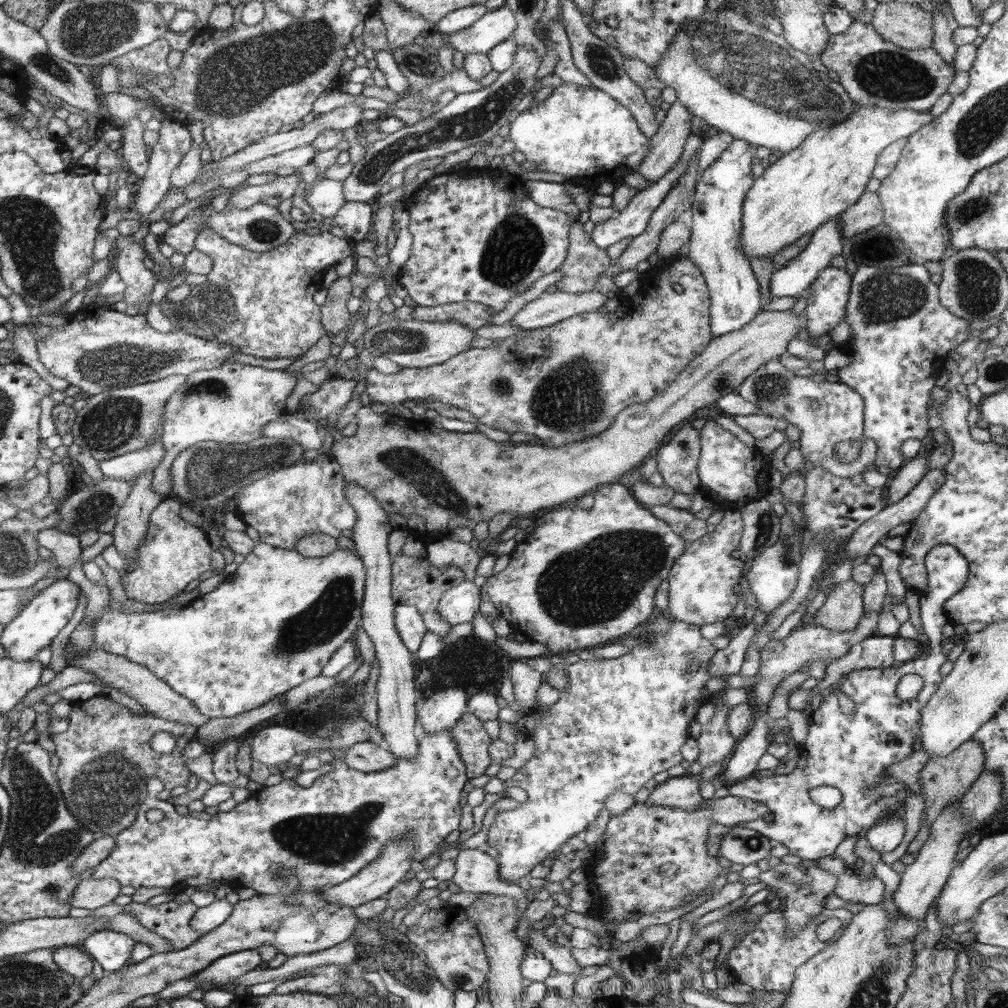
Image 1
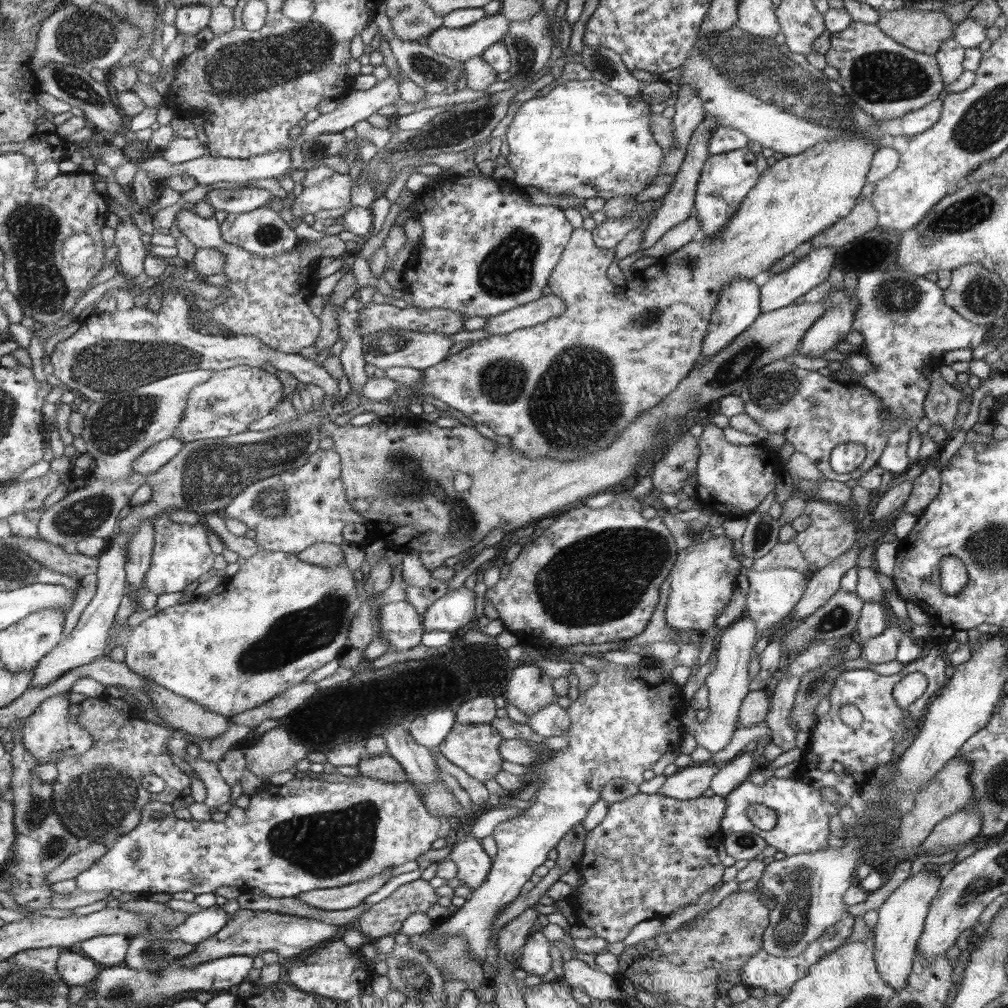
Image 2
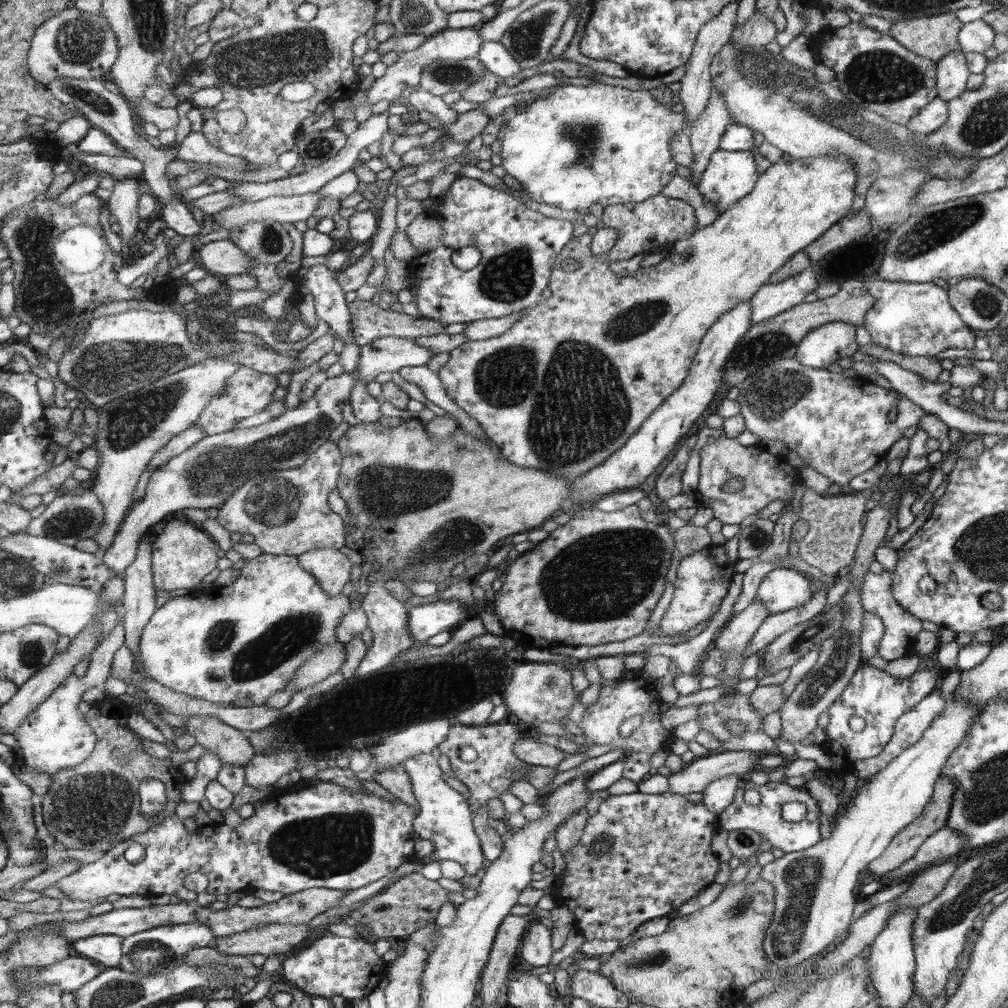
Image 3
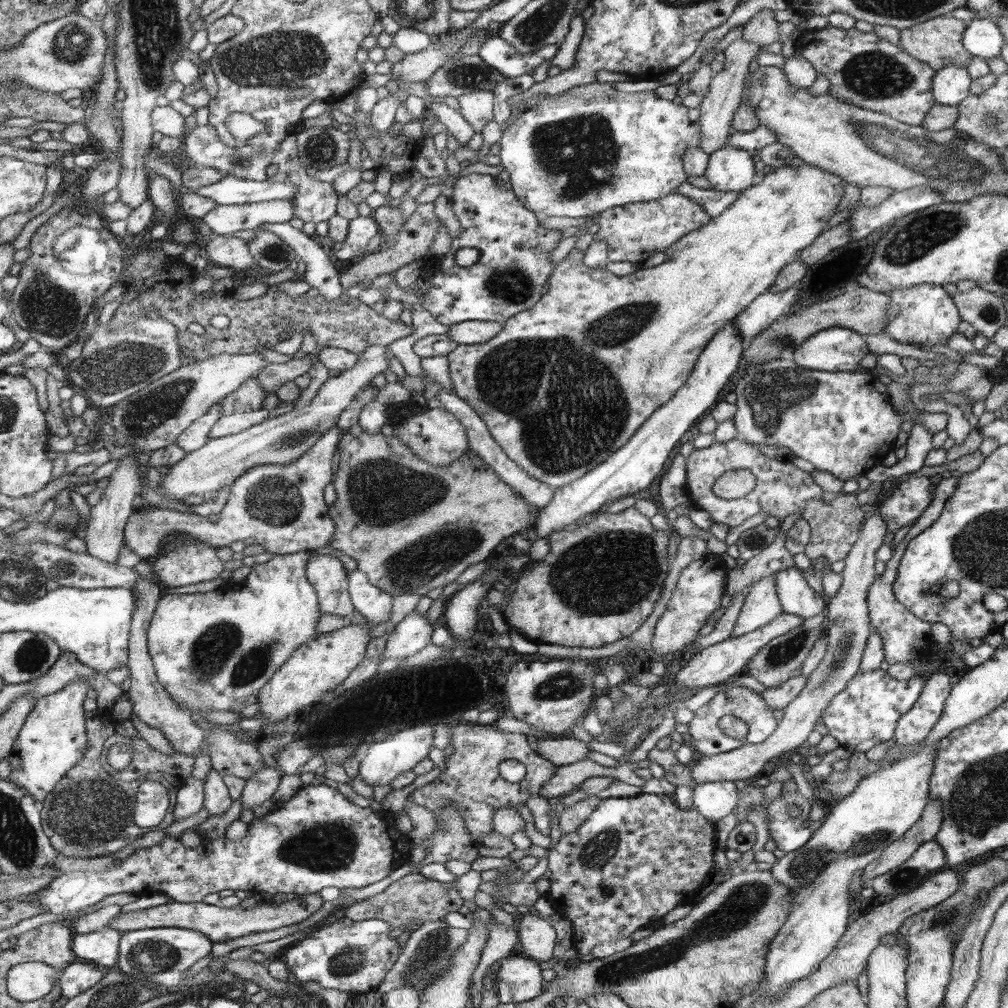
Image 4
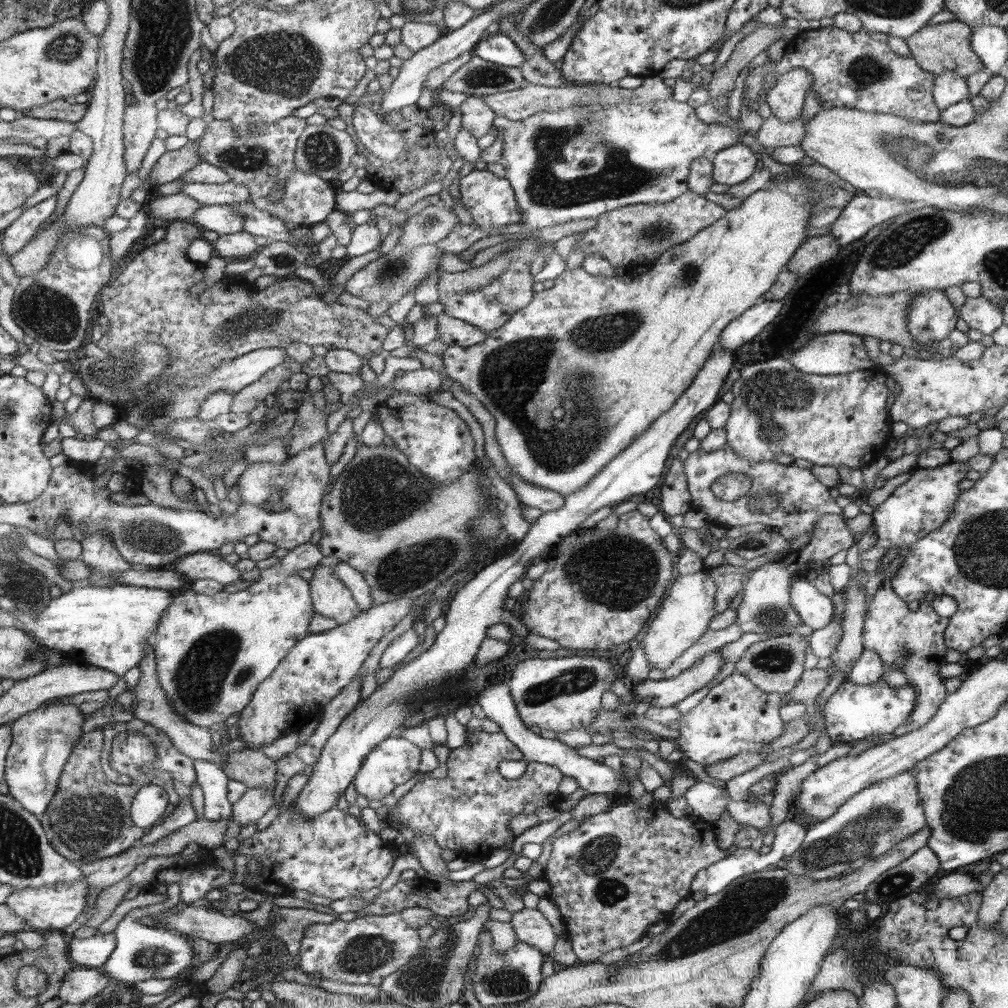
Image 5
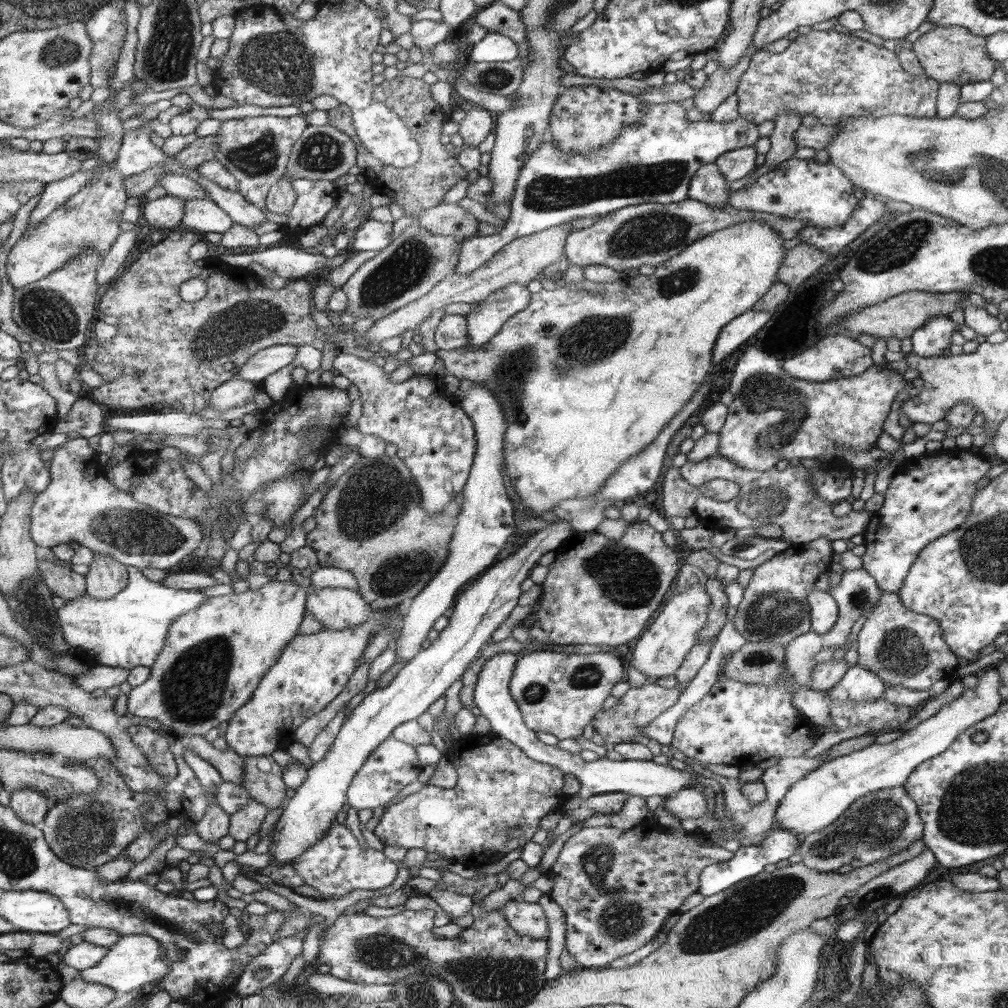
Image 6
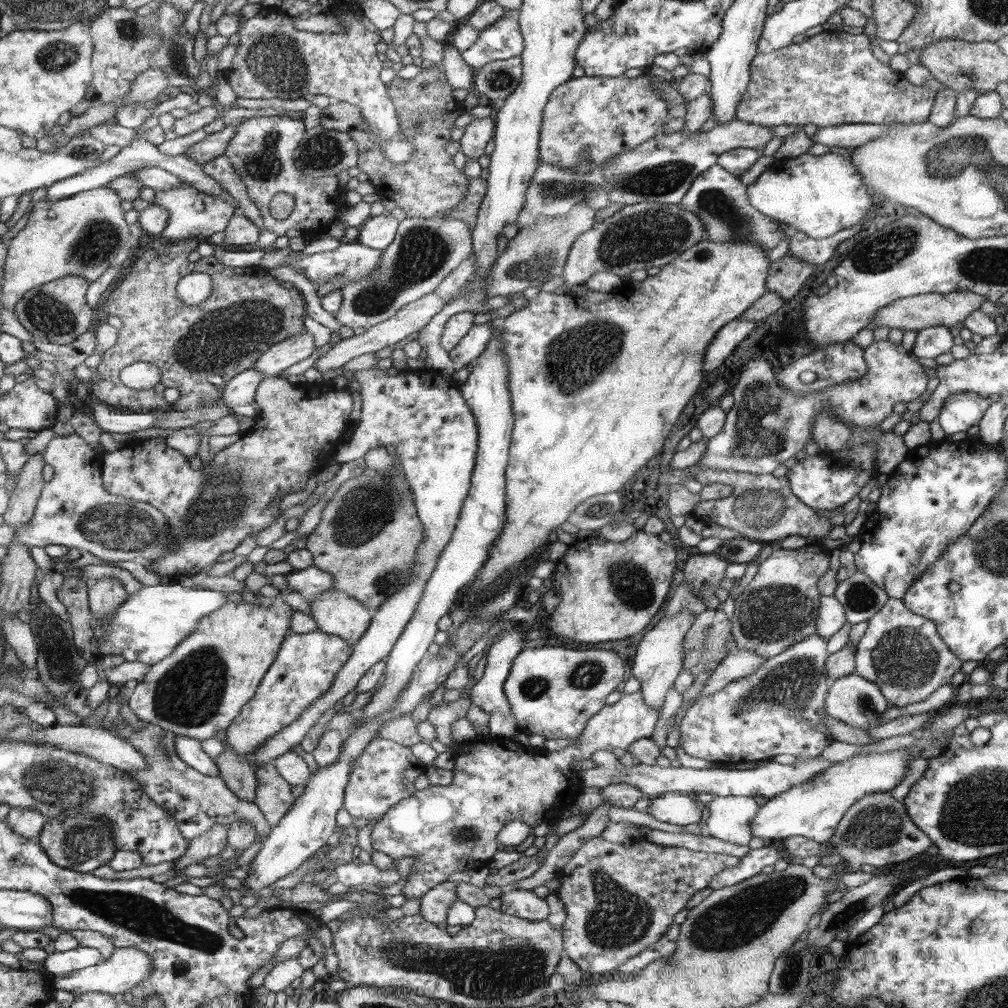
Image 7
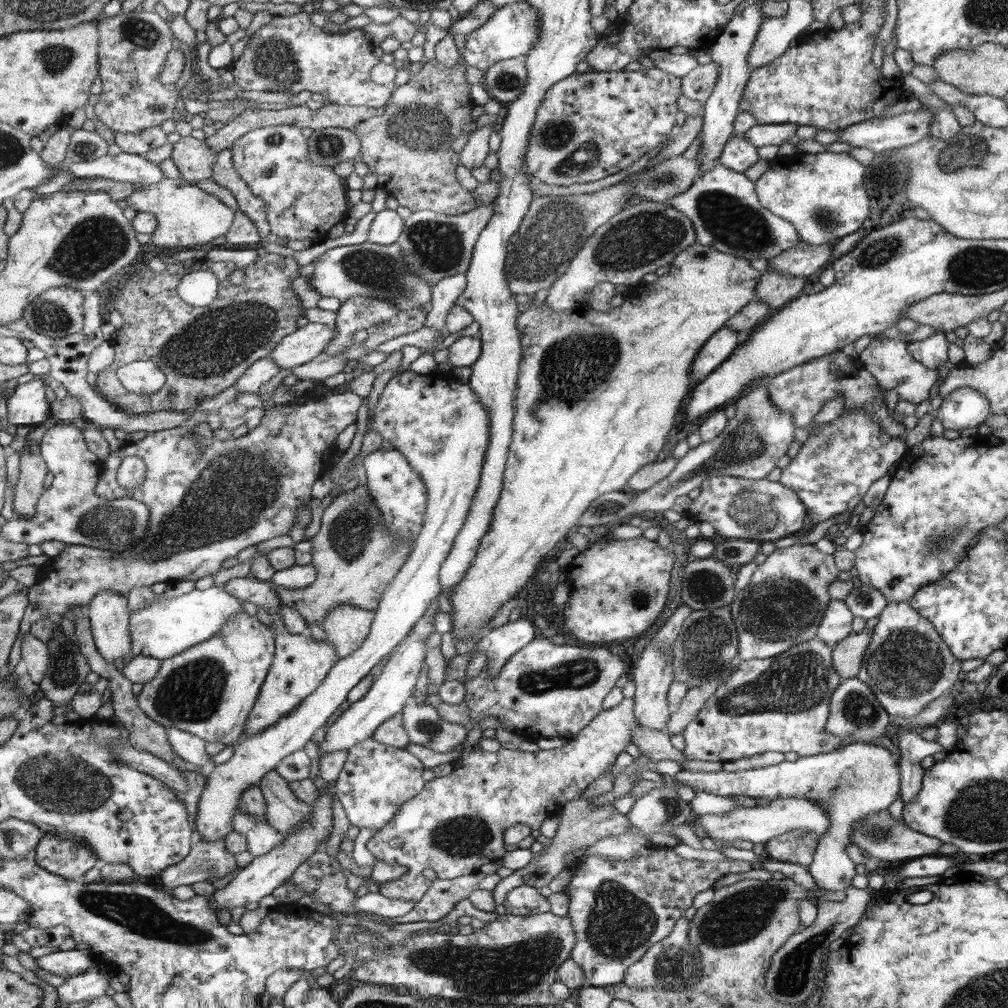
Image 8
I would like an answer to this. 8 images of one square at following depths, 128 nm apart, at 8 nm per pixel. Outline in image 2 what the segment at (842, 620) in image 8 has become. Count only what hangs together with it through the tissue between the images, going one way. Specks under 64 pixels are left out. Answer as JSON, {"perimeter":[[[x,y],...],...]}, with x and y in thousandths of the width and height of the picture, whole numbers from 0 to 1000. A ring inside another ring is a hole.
{"perimeter":[[[764,564],[756,567],[742,566],[738,570],[738,576],[742,577],[740,609],[750,617],[752,629],[772,621],[776,614],[780,613],[793,599],[801,585],[802,571],[786,564]]]}

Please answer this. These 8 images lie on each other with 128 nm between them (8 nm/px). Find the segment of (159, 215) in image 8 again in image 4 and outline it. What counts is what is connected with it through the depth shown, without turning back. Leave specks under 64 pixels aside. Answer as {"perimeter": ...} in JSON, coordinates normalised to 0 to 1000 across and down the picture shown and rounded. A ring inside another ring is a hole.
{"perimeter":[[[289,197],[236,203],[214,203],[200,215],[212,233],[230,233],[236,228],[253,228],[258,223],[286,220],[292,215]]]}

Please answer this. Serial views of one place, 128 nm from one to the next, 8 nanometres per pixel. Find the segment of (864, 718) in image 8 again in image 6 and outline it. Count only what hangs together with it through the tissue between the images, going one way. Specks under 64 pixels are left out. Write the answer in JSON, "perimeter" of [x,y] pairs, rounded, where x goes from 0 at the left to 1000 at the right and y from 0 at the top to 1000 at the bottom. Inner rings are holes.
{"perimeter":[[[852,659],[843,662],[839,669],[825,682],[824,696],[861,696],[874,692],[880,685],[876,675],[864,665]]]}

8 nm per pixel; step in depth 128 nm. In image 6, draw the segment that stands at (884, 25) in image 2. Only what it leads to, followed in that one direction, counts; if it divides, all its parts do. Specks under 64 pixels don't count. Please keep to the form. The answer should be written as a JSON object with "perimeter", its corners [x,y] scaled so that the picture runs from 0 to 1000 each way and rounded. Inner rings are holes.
{"perimeter":[[[930,27],[913,36],[905,45],[905,51],[909,54],[918,73],[932,82],[942,81],[953,87],[956,83],[964,81],[982,80],[990,66],[990,62],[984,60],[976,48],[978,39],[964,35],[955,27]]]}

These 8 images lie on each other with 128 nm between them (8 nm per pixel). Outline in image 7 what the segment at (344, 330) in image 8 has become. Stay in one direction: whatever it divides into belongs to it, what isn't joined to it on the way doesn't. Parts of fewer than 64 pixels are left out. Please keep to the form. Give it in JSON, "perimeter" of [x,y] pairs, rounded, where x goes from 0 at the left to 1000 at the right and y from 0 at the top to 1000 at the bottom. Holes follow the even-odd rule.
{"perimeter":[[[403,215],[396,221],[396,228],[389,242],[386,242],[385,246],[381,248],[380,258],[376,264],[368,272],[337,286],[340,298],[338,306],[332,310],[333,317],[345,325],[351,326],[359,323],[361,327],[365,327],[367,324],[385,317],[401,304],[431,290],[432,286],[467,252],[469,252],[467,226],[461,218],[439,217],[438,215]]]}

